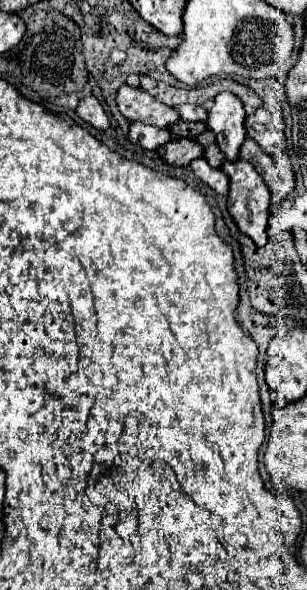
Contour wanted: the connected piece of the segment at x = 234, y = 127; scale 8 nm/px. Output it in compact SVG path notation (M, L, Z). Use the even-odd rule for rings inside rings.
M221 93L215 97L209 109L207 127L215 133L219 149L229 161L239 159L241 143L245 141L245 109L233 93Z

